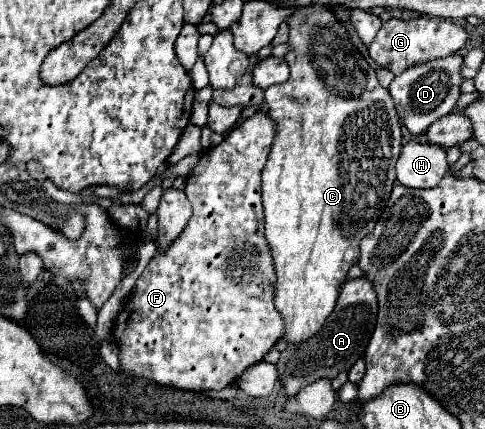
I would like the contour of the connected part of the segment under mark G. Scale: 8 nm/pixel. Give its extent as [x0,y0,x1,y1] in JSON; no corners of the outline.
[368,16,468,76]

